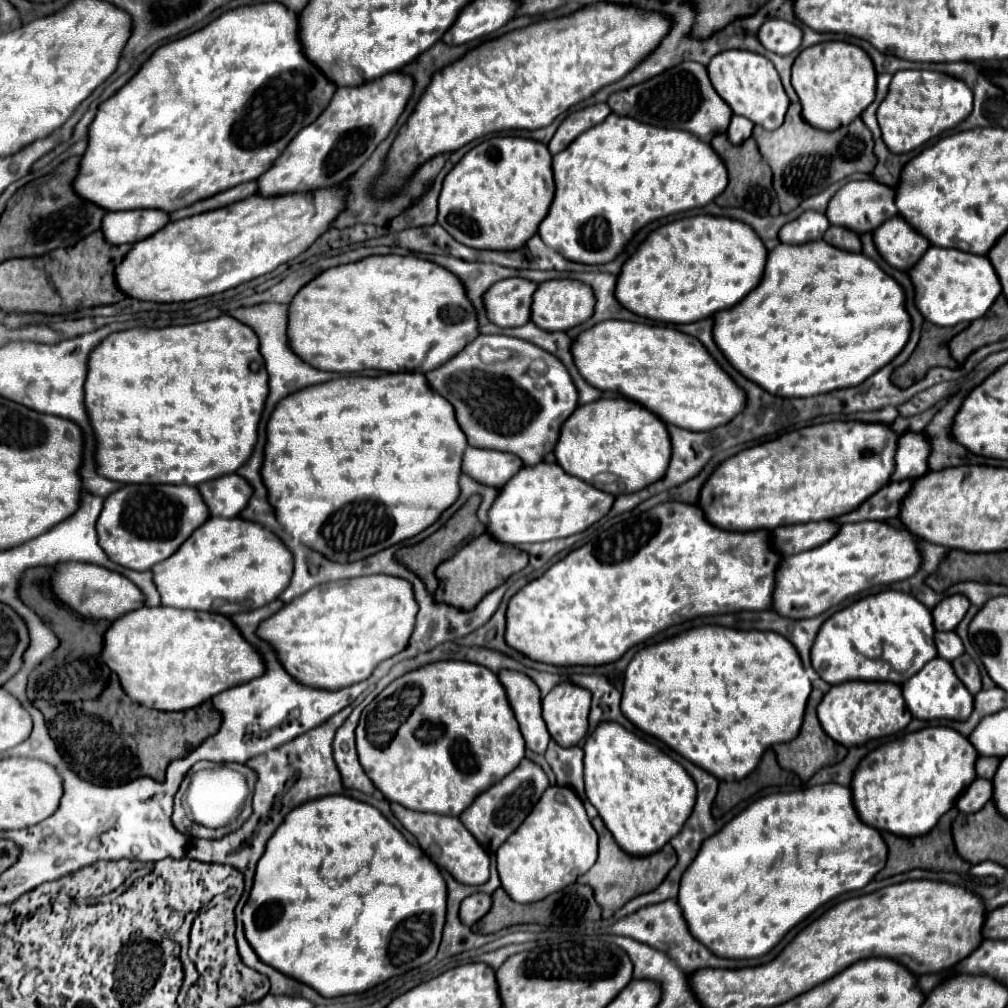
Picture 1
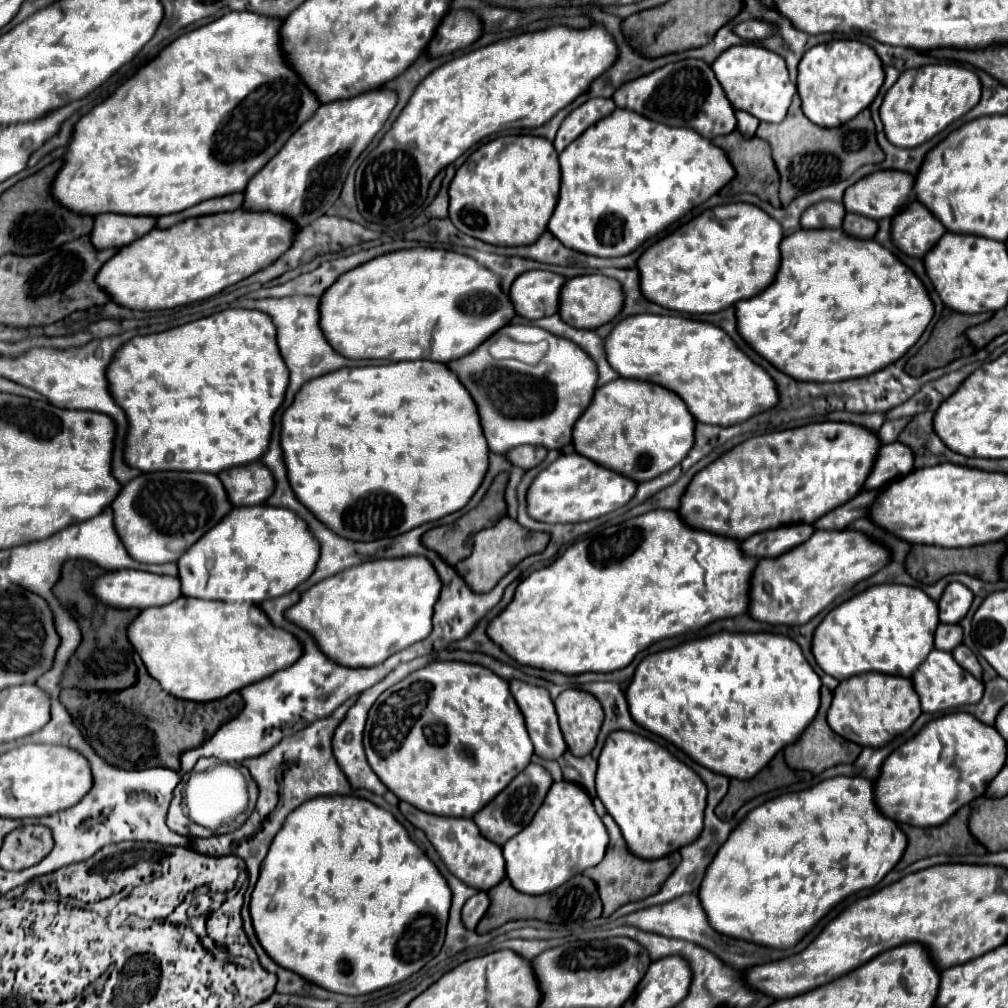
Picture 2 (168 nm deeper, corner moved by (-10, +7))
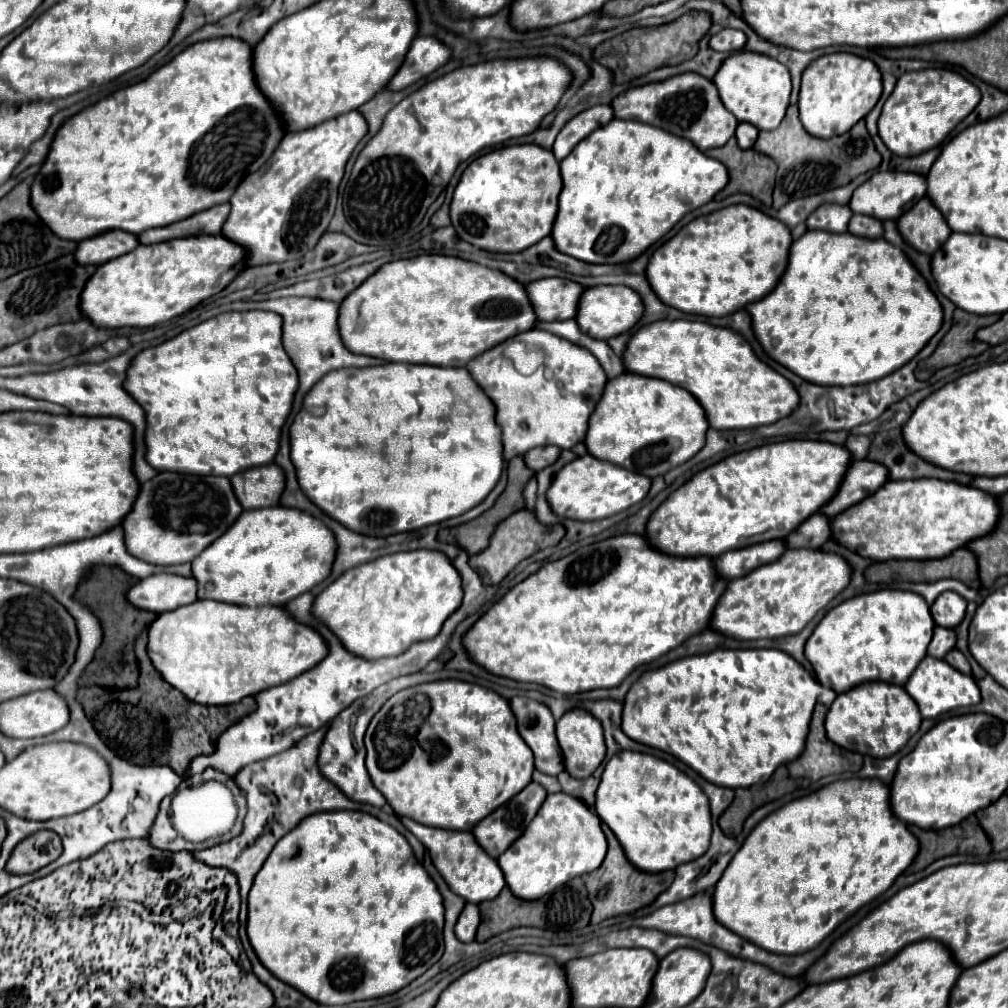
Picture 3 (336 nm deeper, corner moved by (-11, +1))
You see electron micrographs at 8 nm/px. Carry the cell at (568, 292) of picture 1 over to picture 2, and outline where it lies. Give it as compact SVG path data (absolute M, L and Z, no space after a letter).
M590 274L590 276L576 276L566 280L562 286L562 296L558 298L560 308L558 314L566 324L574 328L588 328L594 330L606 322L610 322L622 308L622 288L616 280L610 280L602 274Z

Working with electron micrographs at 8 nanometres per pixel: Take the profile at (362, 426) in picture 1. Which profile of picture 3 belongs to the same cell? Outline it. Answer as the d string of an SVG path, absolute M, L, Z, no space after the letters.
M387 362L381 366L367 366L367 368L347 368L335 370L325 374L303 400L301 412L295 416L291 424L291 460L297 468L297 478L303 492L315 502L323 512L331 518L339 520L343 526L365 534L365 536L391 536L399 532L409 532L417 528L425 528L447 518L459 516L477 504L481 504L487 494L495 488L503 472L503 442L499 434L499 426L495 422L495 404L477 386L473 376L465 368L441 368L441 366L427 366L427 364L401 364L401 362Z

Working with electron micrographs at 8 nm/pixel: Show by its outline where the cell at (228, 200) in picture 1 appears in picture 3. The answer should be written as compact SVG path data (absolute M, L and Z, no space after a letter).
M219 204L219 206L213 206L199 214L193 214L191 218L173 222L171 226L147 230L147 232L139 234L137 240L139 240L139 244L157 244L157 242L167 242L167 240L185 238L185 236L201 236L201 234L215 236L221 232L221 226L227 220L229 210L231 210L231 204Z

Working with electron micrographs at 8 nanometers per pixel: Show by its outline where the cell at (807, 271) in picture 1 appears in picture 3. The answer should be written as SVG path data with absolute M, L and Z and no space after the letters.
M807 230L799 240L791 244L791 256L789 256L789 266L775 286L771 294L767 294L763 300L757 300L747 306L751 320L753 320L753 330L765 352L789 368L791 372L799 374L801 378L813 382L813 384L827 384L827 386L851 386L851 384L865 384L871 380L879 380L895 370L899 370L903 364L907 364L941 328L943 324L943 308L937 296L931 292L927 280L919 274L919 270L909 262L905 252L893 244L889 244L885 238L855 238L855 234L843 232L843 234L833 234L833 232L823 232L823 230Z

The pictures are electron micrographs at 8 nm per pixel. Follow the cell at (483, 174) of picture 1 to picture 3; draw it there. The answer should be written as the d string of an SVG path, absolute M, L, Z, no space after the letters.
M537 144L505 146L473 160L451 200L451 222L461 240L487 252L521 252L549 236L561 192L559 162Z

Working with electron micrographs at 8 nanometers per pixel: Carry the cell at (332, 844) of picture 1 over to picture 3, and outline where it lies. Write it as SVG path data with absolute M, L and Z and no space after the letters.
M317 812L303 822L289 834L285 834L275 848L271 850L267 862L263 864L261 872L255 876L253 888L249 892L249 920L247 920L247 936L249 942L257 954L257 958L271 970L279 980L287 982L289 986L295 986L301 994L307 994L311 1000L327 1006L343 1006L355 1000L367 1000L367 998L381 998L387 994L393 994L425 974L443 954L443 898L435 886L435 882L429 878L425 868L417 862L413 856L413 850L409 842L389 824L377 820L371 814L365 812Z

